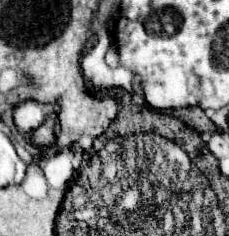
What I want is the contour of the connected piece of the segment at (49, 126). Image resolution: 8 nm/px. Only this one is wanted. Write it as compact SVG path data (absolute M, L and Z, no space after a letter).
M47 117L47 121L45 121L39 129L35 129L35 133L33 133L33 141L35 141L35 145L43 145L43 147L51 145L51 143L55 141L53 127L55 127L53 117Z

